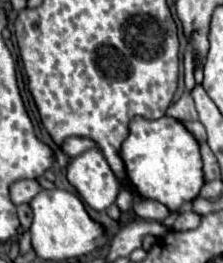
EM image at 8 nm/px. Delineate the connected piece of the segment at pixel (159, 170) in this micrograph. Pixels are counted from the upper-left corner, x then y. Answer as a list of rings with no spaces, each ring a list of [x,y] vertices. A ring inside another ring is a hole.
[[[166,115],[156,121],[134,117],[130,123],[130,135],[122,143],[120,157],[126,165],[128,181],[136,187],[136,191],[144,199],[164,203],[172,211],[176,211],[184,201],[194,199],[204,185],[198,141],[180,121]]]

